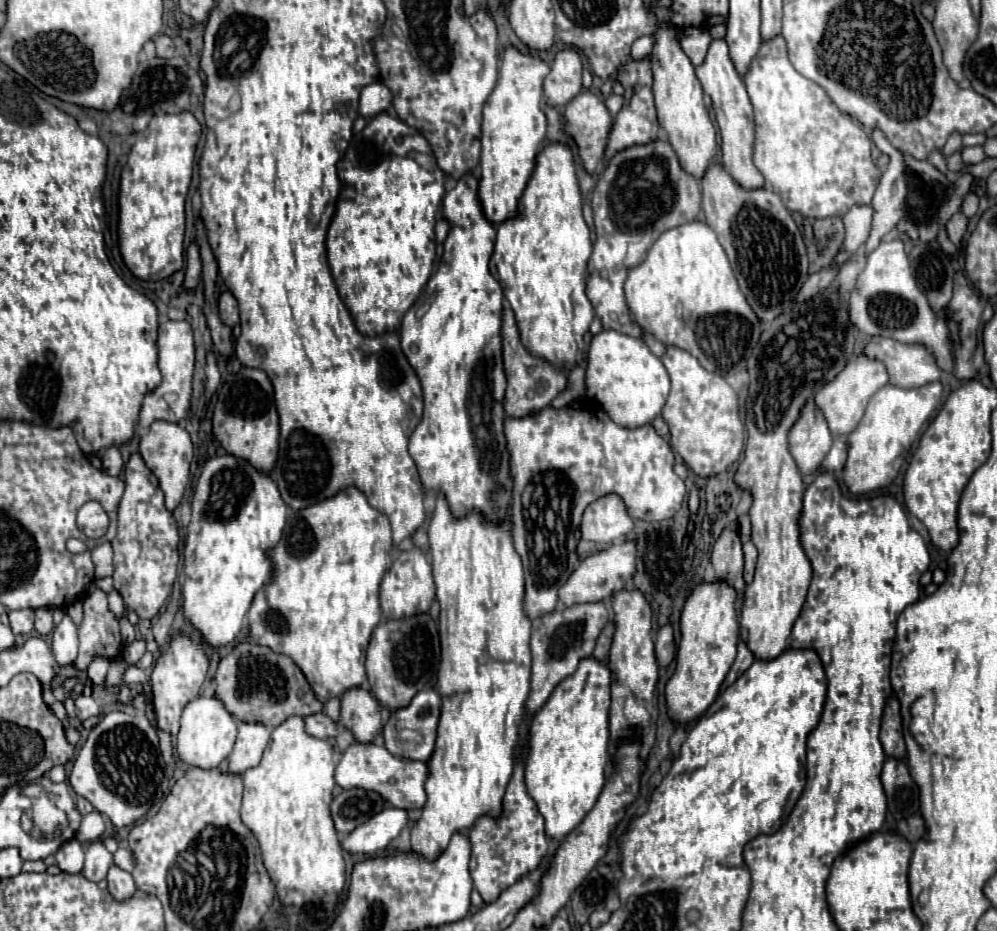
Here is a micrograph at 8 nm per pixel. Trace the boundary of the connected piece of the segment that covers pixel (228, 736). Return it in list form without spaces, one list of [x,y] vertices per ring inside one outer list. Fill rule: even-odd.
[[[198,696],[184,708],[180,720],[180,732],[176,736],[176,754],[184,764],[202,770],[218,768],[218,764],[230,754],[234,742],[236,742],[236,720],[222,706],[222,702],[218,702],[216,698]]]

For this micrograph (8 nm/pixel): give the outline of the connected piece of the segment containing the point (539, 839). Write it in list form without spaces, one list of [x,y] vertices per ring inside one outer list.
[[[518,764],[512,780],[504,794],[504,812],[500,818],[480,818],[470,828],[468,838],[472,844],[470,876],[474,888],[480,892],[484,902],[494,902],[508,886],[518,882],[528,872],[536,870],[548,856],[548,840],[544,834],[544,818],[540,816],[534,800],[528,796],[524,786],[524,766]]]

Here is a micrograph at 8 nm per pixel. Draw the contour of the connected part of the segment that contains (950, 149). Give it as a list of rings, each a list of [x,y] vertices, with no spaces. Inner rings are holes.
[[[952,134],[952,136],[948,138],[948,142],[946,142],[946,146],[944,146],[940,152],[942,152],[942,156],[946,158],[946,156],[958,152],[960,148],[962,148],[962,136],[960,136],[960,134]]]

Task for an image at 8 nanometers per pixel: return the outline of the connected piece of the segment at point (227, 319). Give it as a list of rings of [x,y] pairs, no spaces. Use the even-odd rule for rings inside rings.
[[[224,292],[220,296],[220,320],[226,324],[226,326],[236,326],[238,324],[238,302],[236,298],[230,294],[230,292]]]

